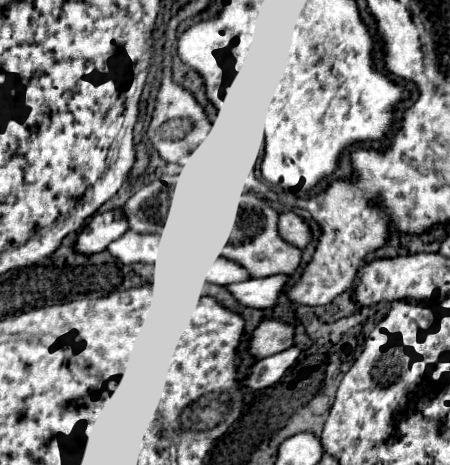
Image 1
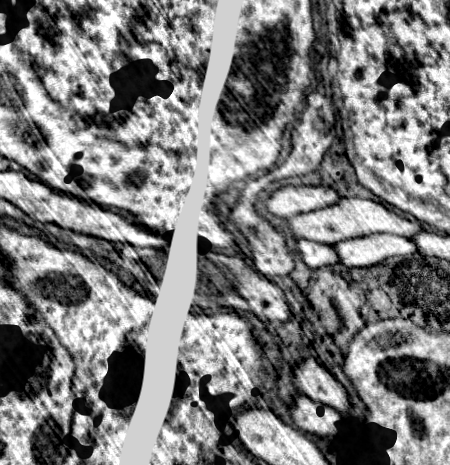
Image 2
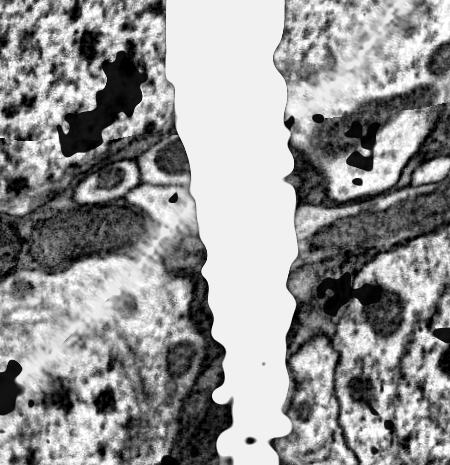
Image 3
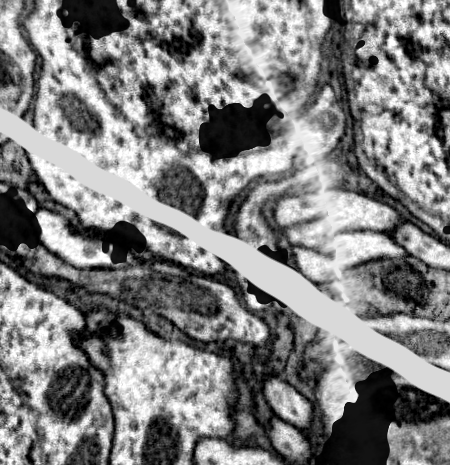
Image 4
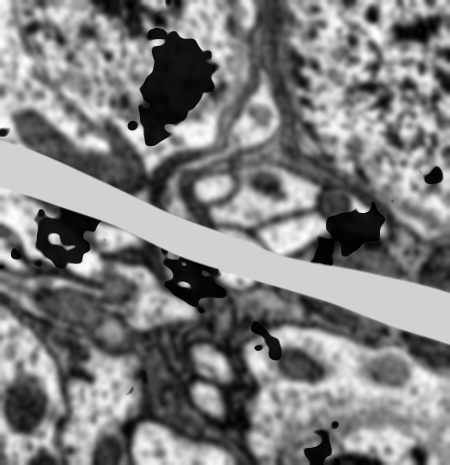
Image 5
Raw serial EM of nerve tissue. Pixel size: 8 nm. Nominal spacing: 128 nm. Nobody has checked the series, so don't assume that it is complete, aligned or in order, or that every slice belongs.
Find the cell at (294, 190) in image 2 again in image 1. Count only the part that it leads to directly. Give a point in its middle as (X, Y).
(293, 229)

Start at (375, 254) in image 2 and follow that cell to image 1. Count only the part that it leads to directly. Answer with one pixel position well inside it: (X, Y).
(131, 248)

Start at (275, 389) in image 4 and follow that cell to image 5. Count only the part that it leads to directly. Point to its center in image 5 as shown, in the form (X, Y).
(208, 363)

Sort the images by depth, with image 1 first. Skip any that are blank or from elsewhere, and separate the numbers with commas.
1, 3, 5, 4, 2

